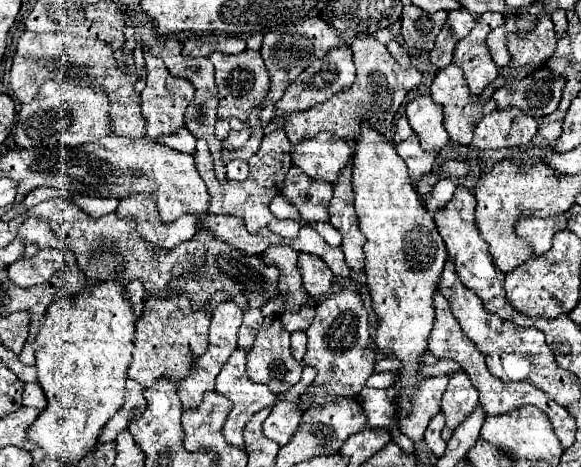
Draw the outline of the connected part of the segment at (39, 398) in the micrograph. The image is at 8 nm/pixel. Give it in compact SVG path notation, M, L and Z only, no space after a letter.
M26 383L22 397L24 397L24 399L22 399L22 405L26 405L26 407L36 407L36 409L42 411L42 409L46 409L46 405L48 405L48 401L46 401L46 397L44 397L44 391L40 389L38 383Z

